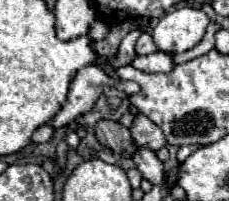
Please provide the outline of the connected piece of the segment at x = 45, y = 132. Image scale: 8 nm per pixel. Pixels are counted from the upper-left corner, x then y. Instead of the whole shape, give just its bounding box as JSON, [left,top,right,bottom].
[31,124,55,144]

